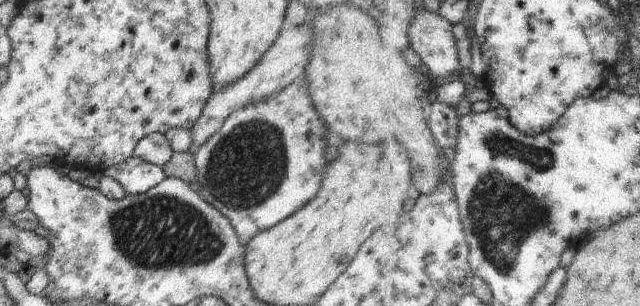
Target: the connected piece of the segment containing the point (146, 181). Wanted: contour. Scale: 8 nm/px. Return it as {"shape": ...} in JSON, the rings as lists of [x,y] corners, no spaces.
{"shape":[[[129,157],[125,162],[106,168],[102,173],[105,177],[119,182],[127,195],[147,192],[167,177],[163,167],[135,157]]]}

